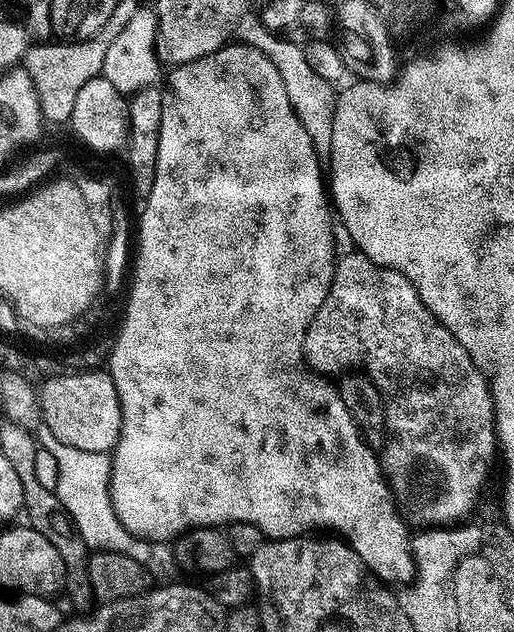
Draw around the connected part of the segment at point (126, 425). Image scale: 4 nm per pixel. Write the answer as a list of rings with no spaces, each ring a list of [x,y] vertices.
[[[227,43],[222,48],[217,49],[212,55],[201,57],[192,63],[173,66],[169,70],[169,73],[170,89],[168,85],[162,98],[158,150],[156,151],[156,175],[154,176],[154,183],[149,193],[145,194],[144,197],[146,206],[143,207],[142,218],[138,221],[138,258],[135,261],[133,258],[132,261],[132,267],[134,263],[134,282],[130,285],[130,298],[124,303],[124,310],[128,313],[126,330],[120,333],[115,349],[111,351],[108,358],[108,372],[114,381],[116,395],[120,399],[120,411],[122,412],[120,439],[112,450],[112,460],[110,463],[110,498],[112,499],[112,507],[116,511],[116,517],[120,519],[120,523],[124,523],[124,527],[128,527],[128,531],[132,531],[132,535],[136,535],[140,539],[151,543],[159,543],[158,541],[170,543],[173,542],[175,537],[180,536],[181,533],[186,533],[189,529],[195,527],[225,527],[231,521],[252,523],[256,527],[260,527],[263,538],[276,541],[283,541],[289,537],[313,534],[315,532],[314,528],[318,528],[318,531],[335,529],[338,532],[335,534],[345,541],[352,551],[356,551],[356,555],[360,555],[360,559],[367,569],[370,570],[371,574],[377,580],[378,577],[382,580],[379,582],[389,583],[391,586],[406,584],[406,586],[409,586],[416,577],[414,551],[411,545],[412,529],[406,526],[407,518],[404,516],[403,510],[396,500],[394,490],[391,488],[390,482],[383,470],[379,454],[366,444],[366,440],[362,438],[362,433],[358,429],[358,424],[355,423],[354,417],[348,415],[348,407],[344,407],[344,399],[340,399],[337,384],[333,380],[327,379],[323,374],[315,373],[313,369],[307,366],[302,355],[304,335],[308,331],[308,327],[312,323],[316,311],[320,311],[320,303],[324,303],[324,299],[332,287],[332,275],[334,274],[334,266],[336,264],[334,236],[332,235],[332,227],[336,221],[332,216],[331,202],[328,200],[328,185],[324,180],[324,165],[323,162],[322,165],[318,162],[321,161],[320,155],[314,150],[312,139],[308,139],[308,131],[304,131],[304,123],[300,123],[300,119],[294,113],[292,99],[288,97],[288,91],[284,87],[284,79],[280,77],[280,71],[276,69],[276,63],[272,61],[269,54],[263,49],[257,49],[257,47],[249,43]]]

